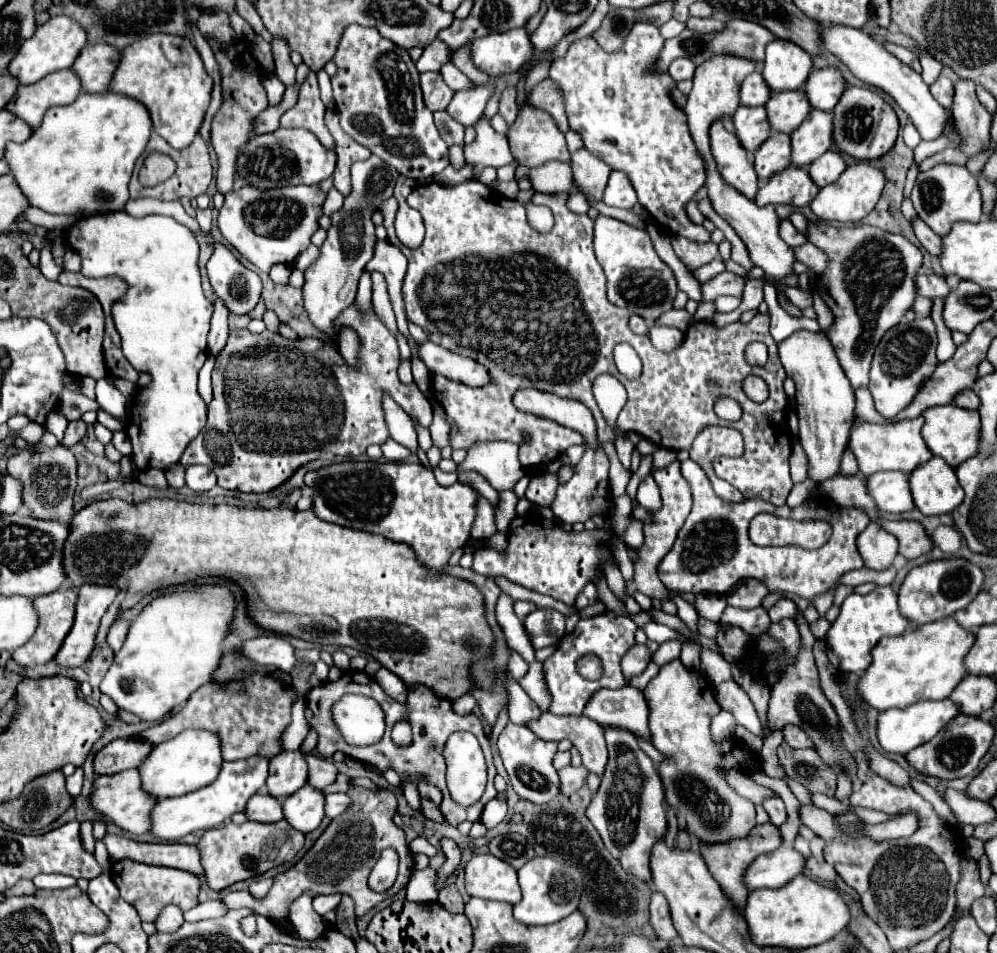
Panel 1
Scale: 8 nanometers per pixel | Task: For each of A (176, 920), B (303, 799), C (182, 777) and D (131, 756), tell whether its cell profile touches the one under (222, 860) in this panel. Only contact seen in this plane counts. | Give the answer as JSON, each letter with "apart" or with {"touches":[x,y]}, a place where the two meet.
{"A":"apart","B":{"touches":[293,827]},"C":"apart","D":"apart"}

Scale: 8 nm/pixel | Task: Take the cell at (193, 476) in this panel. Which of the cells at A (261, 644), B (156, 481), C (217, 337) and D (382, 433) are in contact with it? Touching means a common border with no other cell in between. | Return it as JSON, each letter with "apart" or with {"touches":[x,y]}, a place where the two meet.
{"A":"apart","B":"apart","C":"apart","D":{"touches":[208,467]}}

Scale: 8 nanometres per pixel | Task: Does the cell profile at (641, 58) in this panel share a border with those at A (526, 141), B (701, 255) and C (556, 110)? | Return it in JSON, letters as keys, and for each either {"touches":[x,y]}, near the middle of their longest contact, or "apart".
{"A":{"touches":[548,69]},"B":{"touches":[691,239]},"C":{"touches":[563,100]}}

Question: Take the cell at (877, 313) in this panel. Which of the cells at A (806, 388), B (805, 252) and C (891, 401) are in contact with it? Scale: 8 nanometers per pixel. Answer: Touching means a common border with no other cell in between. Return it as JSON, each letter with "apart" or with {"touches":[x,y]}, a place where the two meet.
{"A":{"touches":[838,360]},"B":{"touches":[823,252]},"C":{"touches":[875,349]}}

